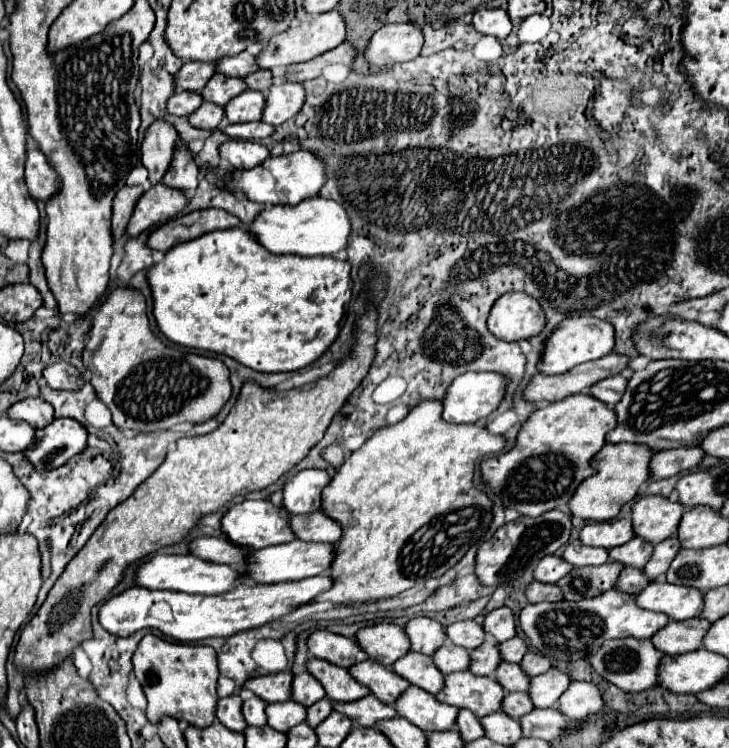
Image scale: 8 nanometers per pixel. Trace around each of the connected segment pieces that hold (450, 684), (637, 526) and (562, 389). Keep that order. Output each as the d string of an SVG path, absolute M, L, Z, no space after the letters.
M453 672L445 676L445 686L437 700L457 706L469 708L479 718L501 710L505 698L505 690L491 676L473 676L467 672Z
M643 496L633 504L633 530L637 536L657 544L677 534L685 506L665 496Z
M607 354L605 358L599 358L597 362L585 362L565 374L555 374L555 376L535 374L523 390L523 400L531 404L557 402L571 394L587 392L589 386L593 386L595 382L615 374L623 374L625 370L627 370L625 356Z

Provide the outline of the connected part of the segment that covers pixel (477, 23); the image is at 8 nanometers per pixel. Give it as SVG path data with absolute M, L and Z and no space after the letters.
M481 8L473 14L473 26L479 34L507 38L511 32L511 20L503 8Z

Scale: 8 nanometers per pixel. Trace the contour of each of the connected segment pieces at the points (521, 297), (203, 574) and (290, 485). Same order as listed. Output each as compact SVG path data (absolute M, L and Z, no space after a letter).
M509 292L493 304L487 328L493 336L507 342L537 336L545 326L545 314L539 302L523 292Z
M157 554L137 566L135 584L149 590L177 590L187 594L221 594L225 590L231 590L233 584L239 580L239 576L241 574L227 564L205 562L205 560L193 558L193 554L185 554L185 556Z
M303 470L283 486L283 508L289 514L311 514L321 502L321 490L331 482L325 470Z

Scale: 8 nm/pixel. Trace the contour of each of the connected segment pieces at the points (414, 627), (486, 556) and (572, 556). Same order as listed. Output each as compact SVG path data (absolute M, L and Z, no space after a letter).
M419 616L419 618L409 620L405 630L411 640L411 650L423 652L429 656L433 656L433 652L437 648L441 648L443 642L447 640L445 628L437 620L427 618L427 616Z
M549 510L537 518L517 518L513 522L503 524L493 538L485 540L475 556L475 576L483 586L499 586L509 580L517 580L525 572L525 564L529 570L537 566L537 562L549 554L555 554L557 548L567 544L571 532L571 514L561 510Z
M573 540L567 544L563 558L567 562L571 562L573 566L597 566L597 564L605 564L609 560L609 550L583 546L581 540Z

